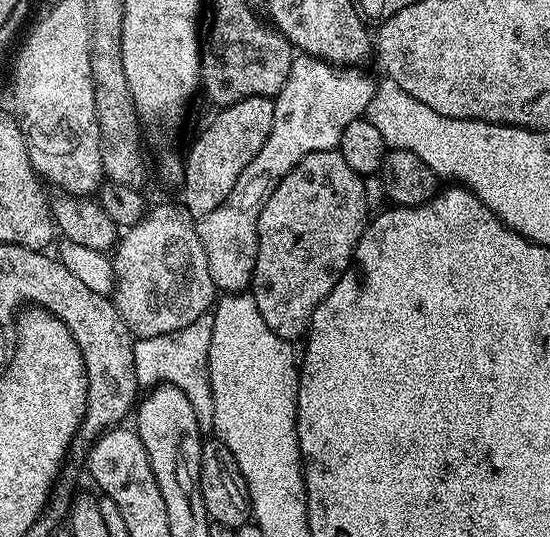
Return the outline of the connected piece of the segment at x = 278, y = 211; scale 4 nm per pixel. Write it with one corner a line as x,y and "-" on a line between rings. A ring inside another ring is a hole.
321,150
306,154
282,182
264,200
258,214
258,254
250,291
254,302
258,302
258,314
262,314
266,326
278,334
278,338
296,342
308,331
314,310
334,290
338,278
352,265
352,255
362,238
370,219
368,212
368,192
364,189
365,177
350,170
346,158
339,150

